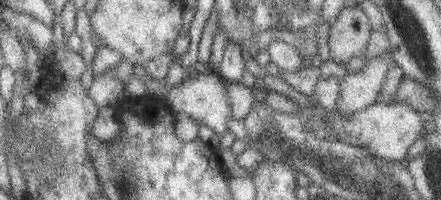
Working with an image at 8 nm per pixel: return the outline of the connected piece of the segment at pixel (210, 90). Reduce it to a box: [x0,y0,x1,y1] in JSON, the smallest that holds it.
[161,73,230,137]

